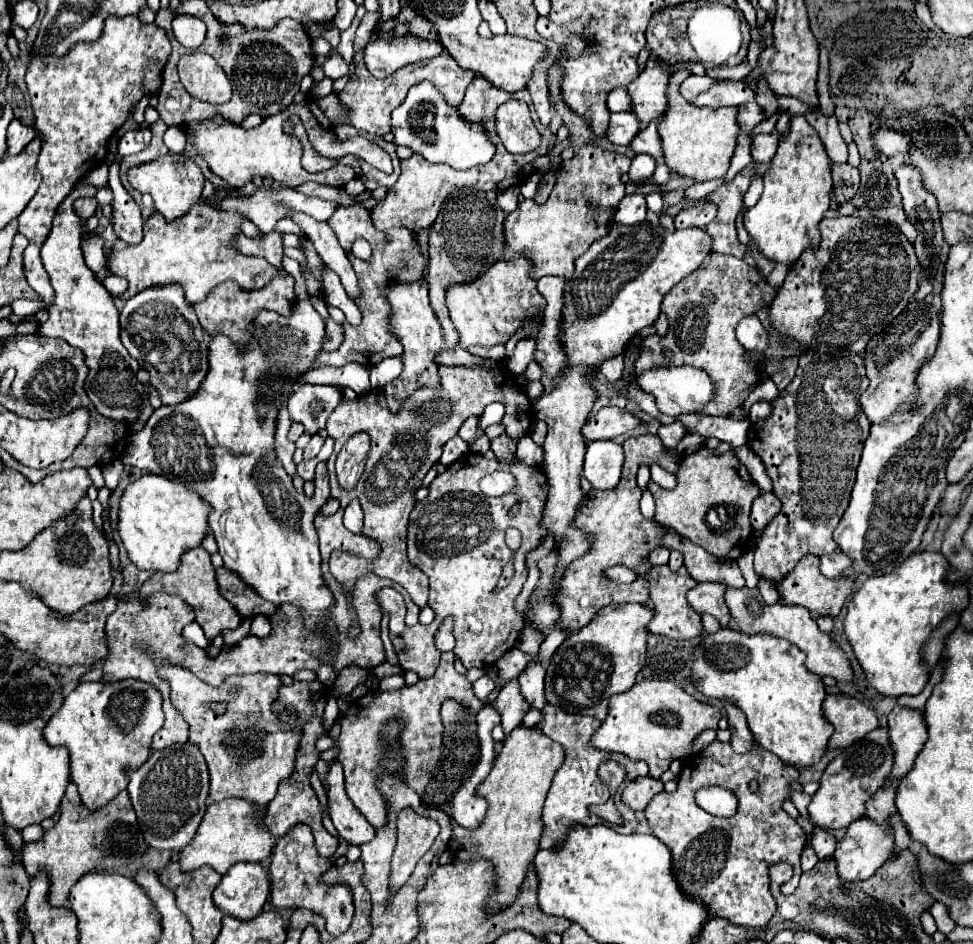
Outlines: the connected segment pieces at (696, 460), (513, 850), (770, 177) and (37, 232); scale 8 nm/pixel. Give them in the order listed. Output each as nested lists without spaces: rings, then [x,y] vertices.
[[[701,447],[697,453],[683,458],[675,477],[677,485],[673,489],[663,489],[649,481],[649,491],[657,505],[657,521],[715,557],[741,557],[749,547],[753,531],[749,523],[751,503],[759,495],[759,487],[745,465],[731,451],[715,457],[711,449]]]
[[[517,727],[503,741],[503,751],[495,757],[493,767],[485,781],[477,787],[477,795],[483,797],[489,805],[485,819],[477,829],[465,829],[451,819],[453,833],[449,849],[459,861],[469,859],[487,859],[495,867],[495,885],[497,893],[489,895],[485,907],[489,913],[497,913],[513,899],[517,899],[517,891],[525,881],[529,865],[533,863],[533,855],[539,851],[539,837],[543,831],[541,809],[551,787],[551,781],[557,769],[565,761],[563,747],[549,739],[539,731],[531,731],[531,727]]]
[[[797,115],[791,119],[791,131],[781,139],[763,183],[763,195],[757,205],[745,213],[743,227],[767,259],[793,265],[803,251],[819,247],[819,223],[829,209],[833,187],[829,155],[805,117]]]
[[[137,15],[127,17],[113,17],[105,19],[105,31],[97,43],[77,43],[65,59],[49,59],[49,55],[43,55],[41,59],[31,59],[25,83],[31,95],[33,113],[37,119],[37,129],[41,131],[43,145],[37,159],[37,169],[43,177],[43,183],[37,191],[37,195],[29,201],[25,211],[17,217],[19,221],[19,233],[29,239],[29,243],[43,243],[51,231],[53,215],[59,207],[59,203],[73,191],[73,187],[83,179],[89,171],[93,171],[97,165],[105,161],[109,139],[115,135],[115,131],[125,123],[133,107],[149,93],[153,107],[157,103],[157,91],[163,83],[163,67],[169,59],[171,43],[167,33],[157,27],[155,23],[141,23]]]

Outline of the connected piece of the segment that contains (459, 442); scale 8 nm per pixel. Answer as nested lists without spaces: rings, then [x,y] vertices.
[[[455,435],[453,439],[449,439],[449,441],[445,443],[443,455],[441,455],[439,463],[445,465],[445,467],[449,467],[451,463],[455,463],[455,461],[457,461],[461,455],[465,455],[467,451],[469,451],[469,445],[467,445],[459,435]]]

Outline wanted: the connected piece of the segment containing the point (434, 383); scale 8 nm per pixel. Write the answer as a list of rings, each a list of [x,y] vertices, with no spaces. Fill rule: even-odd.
[[[393,281],[387,287],[387,301],[391,305],[393,317],[389,321],[389,331],[397,335],[397,339],[403,345],[403,373],[391,381],[389,385],[385,385],[385,397],[387,397],[387,405],[393,413],[399,411],[401,403],[417,389],[421,387],[431,387],[437,389],[439,387],[439,377],[437,377],[437,363],[435,363],[435,355],[441,349],[443,343],[443,335],[441,335],[441,325],[429,305],[429,295],[427,295],[427,283],[425,281],[413,281],[413,283],[401,283],[401,281]]]

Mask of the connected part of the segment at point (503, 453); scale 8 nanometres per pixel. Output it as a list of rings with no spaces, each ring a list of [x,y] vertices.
[[[505,433],[491,441],[491,451],[495,453],[495,459],[499,463],[515,463],[517,461],[515,449],[517,449],[517,443],[513,439],[507,439]]]

